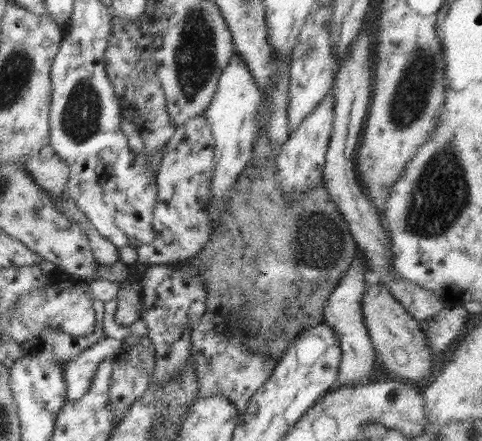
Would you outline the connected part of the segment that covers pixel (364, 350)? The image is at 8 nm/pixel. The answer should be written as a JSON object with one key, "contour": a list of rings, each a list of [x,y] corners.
{"contour":[[[358,252],[350,268],[346,270],[346,275],[335,286],[323,308],[323,320],[335,332],[342,351],[337,386],[363,384],[376,370],[377,351],[369,337],[361,309],[367,274],[365,258],[363,258],[361,252]]]}

